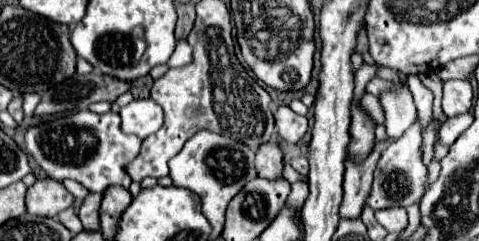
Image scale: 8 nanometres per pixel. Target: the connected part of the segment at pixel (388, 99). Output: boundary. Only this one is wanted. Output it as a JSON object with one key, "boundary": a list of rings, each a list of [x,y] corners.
{"boundary":[[[407,83],[381,93],[379,101],[381,101],[383,113],[385,113],[387,135],[391,135],[391,139],[397,139],[399,135],[403,135],[407,131],[407,127],[419,117],[413,93]]]}

